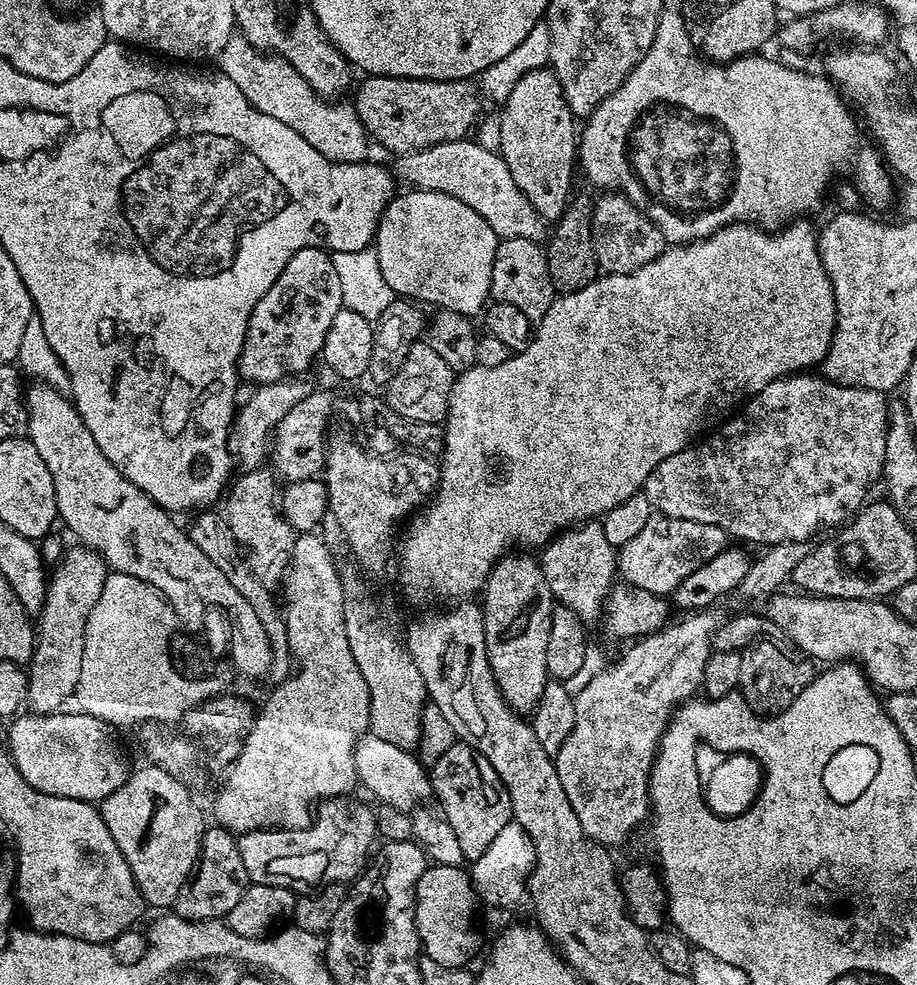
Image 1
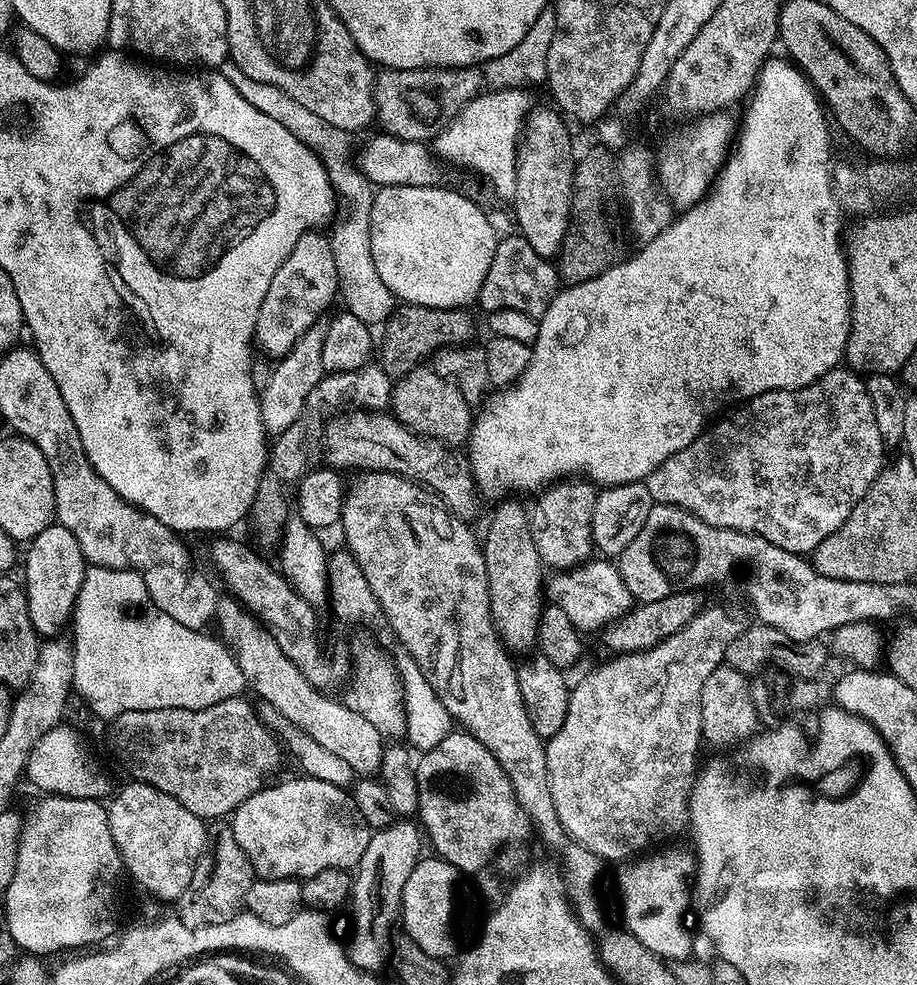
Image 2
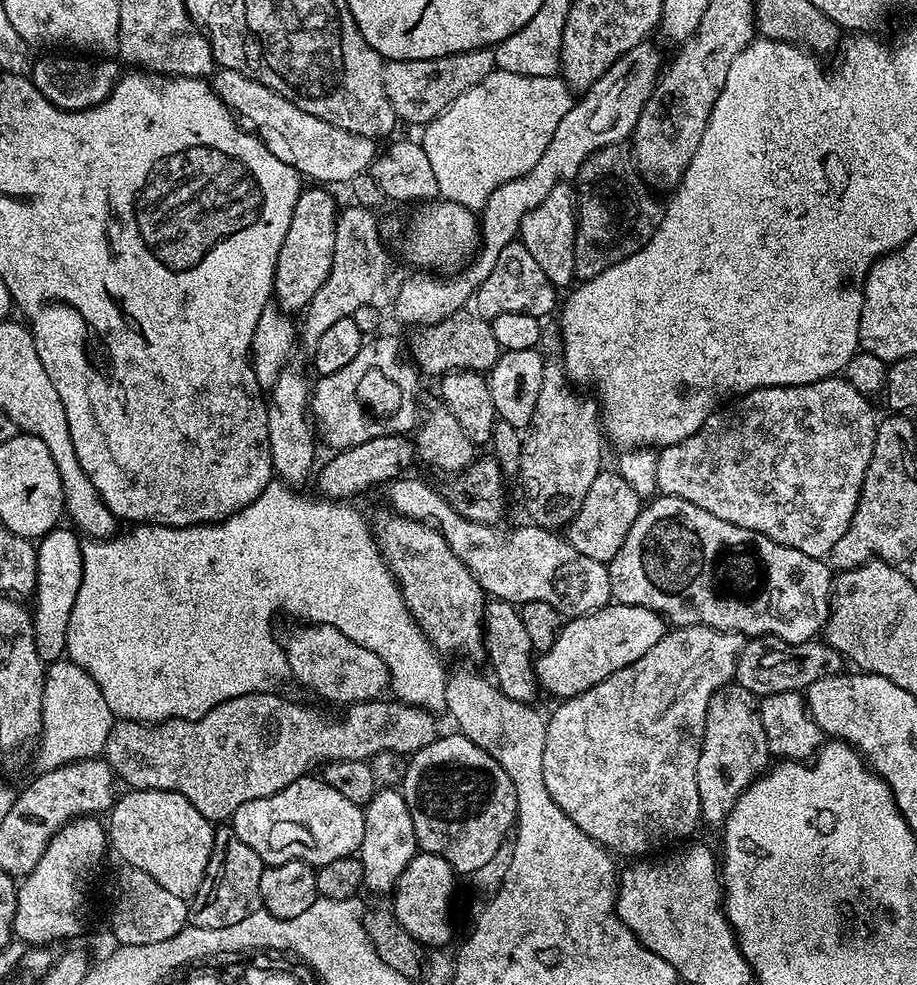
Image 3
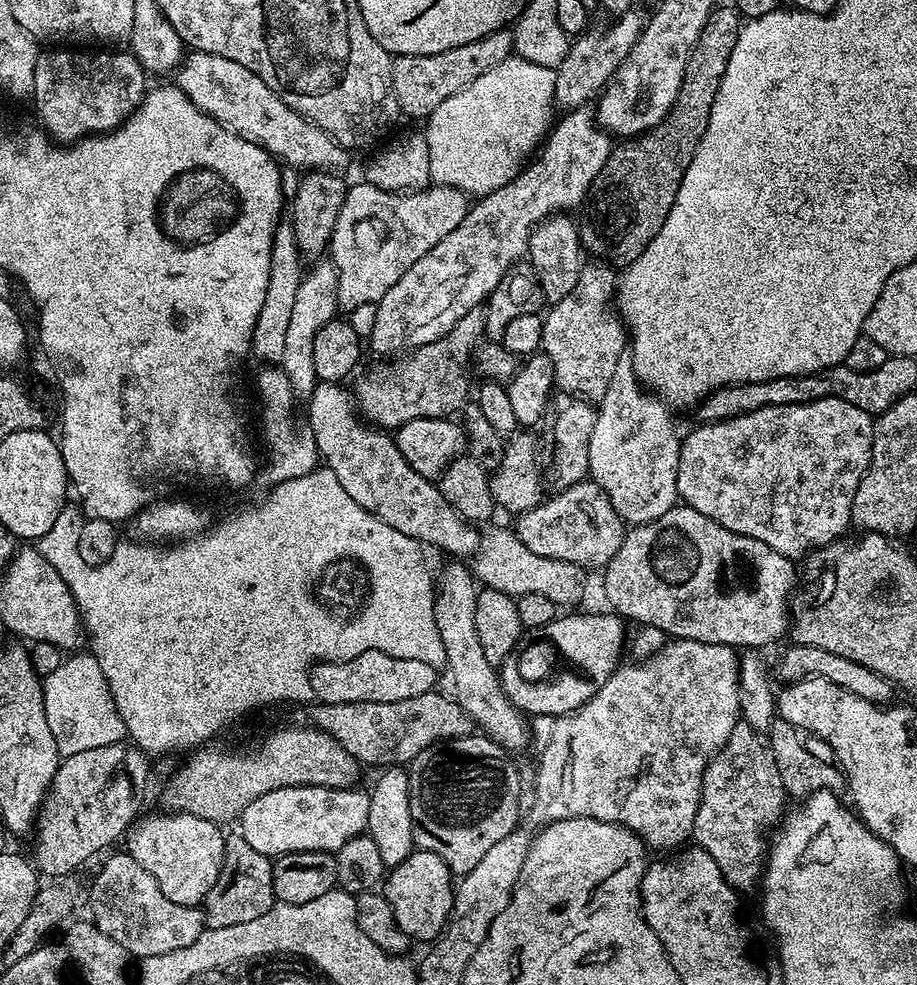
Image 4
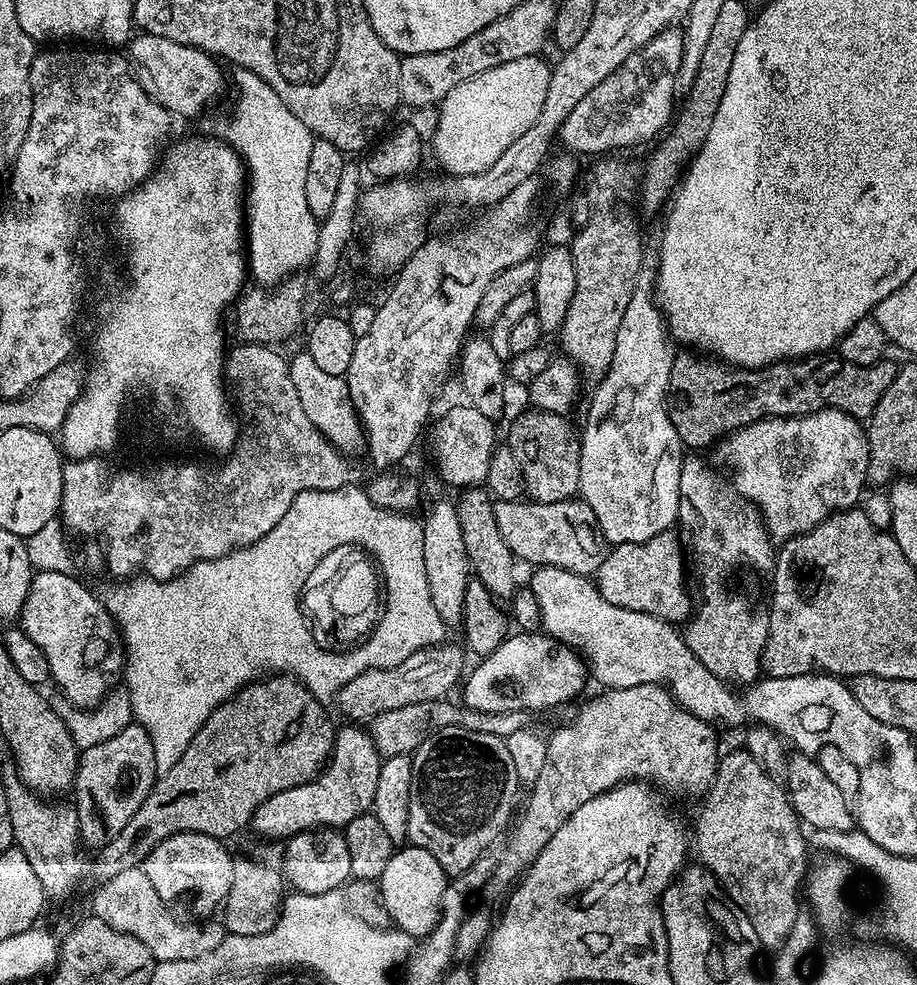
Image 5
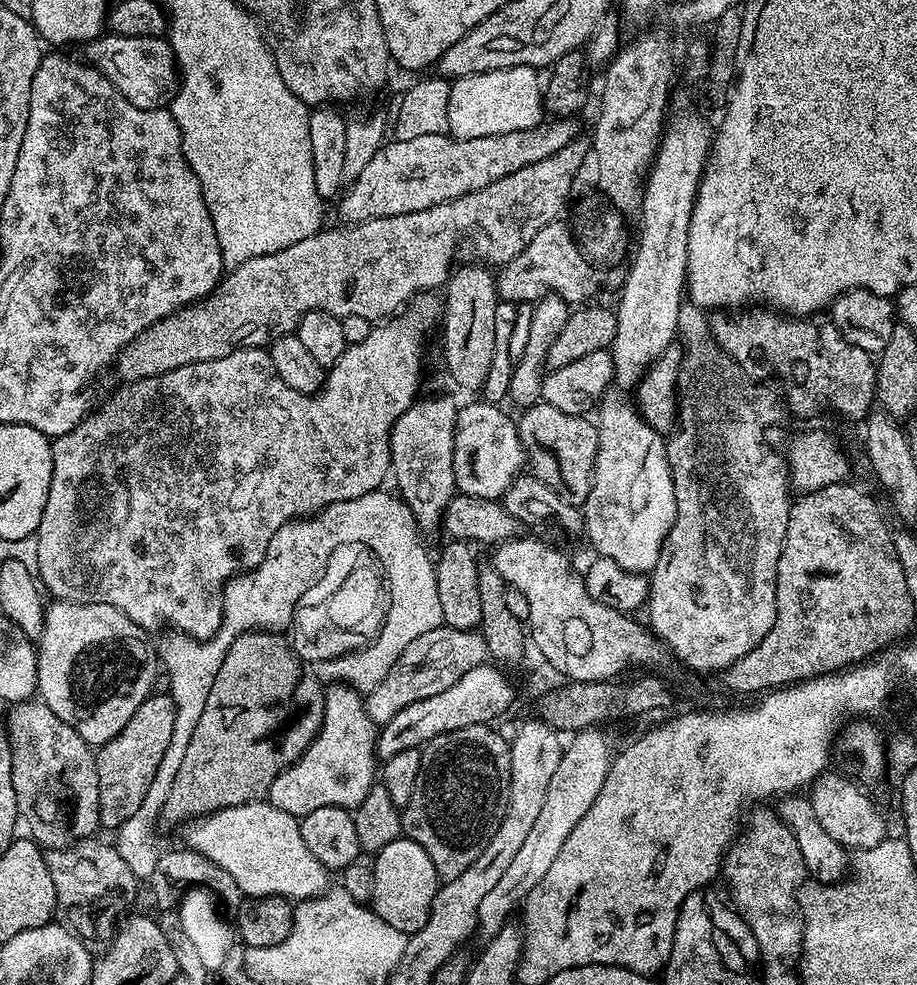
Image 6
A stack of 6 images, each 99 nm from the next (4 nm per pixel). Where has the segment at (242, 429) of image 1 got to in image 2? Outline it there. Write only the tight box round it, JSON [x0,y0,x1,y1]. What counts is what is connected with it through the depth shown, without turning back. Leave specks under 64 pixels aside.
[260,321,327,436]

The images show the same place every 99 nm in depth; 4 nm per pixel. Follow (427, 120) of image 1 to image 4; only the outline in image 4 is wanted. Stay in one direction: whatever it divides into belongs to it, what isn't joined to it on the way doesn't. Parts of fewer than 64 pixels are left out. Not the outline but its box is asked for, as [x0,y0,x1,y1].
[392,28,513,118]

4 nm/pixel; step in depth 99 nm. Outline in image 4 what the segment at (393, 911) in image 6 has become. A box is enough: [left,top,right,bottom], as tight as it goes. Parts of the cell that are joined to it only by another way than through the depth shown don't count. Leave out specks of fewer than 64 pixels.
[382,850,454,942]

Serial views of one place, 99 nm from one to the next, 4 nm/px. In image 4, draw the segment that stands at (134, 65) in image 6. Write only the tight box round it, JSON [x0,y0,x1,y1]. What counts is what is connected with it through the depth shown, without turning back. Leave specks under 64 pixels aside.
[174,51,349,172]

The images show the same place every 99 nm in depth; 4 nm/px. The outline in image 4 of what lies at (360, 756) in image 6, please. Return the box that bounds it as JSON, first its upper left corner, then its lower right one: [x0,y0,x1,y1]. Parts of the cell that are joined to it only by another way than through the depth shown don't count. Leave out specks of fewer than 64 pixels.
[238,788,370,858]

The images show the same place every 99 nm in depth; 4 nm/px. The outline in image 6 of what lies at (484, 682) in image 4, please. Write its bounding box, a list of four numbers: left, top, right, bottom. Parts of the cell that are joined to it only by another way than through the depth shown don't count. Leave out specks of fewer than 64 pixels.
[391,396,458,533]

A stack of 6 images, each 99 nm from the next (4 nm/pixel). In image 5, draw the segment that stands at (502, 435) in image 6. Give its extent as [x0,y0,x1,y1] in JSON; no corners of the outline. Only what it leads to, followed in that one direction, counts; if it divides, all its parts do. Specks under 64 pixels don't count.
[432,402,497,490]

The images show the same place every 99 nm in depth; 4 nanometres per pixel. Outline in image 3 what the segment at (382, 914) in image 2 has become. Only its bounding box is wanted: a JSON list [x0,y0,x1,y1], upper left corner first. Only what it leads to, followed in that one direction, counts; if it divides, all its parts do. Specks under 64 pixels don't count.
[358,786,418,893]

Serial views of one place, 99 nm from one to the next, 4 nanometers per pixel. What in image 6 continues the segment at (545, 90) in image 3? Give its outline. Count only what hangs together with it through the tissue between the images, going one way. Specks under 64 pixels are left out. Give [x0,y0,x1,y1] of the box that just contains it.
[448,67,544,140]

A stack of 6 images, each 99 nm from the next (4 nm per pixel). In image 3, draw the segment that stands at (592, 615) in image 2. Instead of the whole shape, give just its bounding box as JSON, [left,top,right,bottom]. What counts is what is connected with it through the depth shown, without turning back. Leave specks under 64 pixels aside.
[387,478,612,617]

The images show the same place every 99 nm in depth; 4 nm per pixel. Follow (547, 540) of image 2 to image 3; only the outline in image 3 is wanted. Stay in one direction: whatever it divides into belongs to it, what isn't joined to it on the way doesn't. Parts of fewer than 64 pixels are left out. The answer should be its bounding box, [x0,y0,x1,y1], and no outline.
[518,359,602,526]

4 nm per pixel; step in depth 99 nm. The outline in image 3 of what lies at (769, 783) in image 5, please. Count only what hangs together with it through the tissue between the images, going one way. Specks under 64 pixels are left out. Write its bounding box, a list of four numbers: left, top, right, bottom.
[698,682,769,825]

